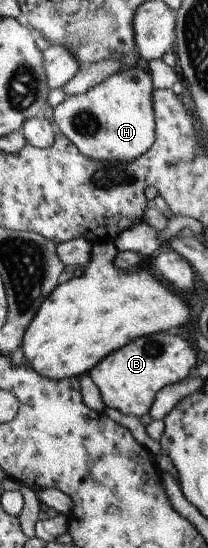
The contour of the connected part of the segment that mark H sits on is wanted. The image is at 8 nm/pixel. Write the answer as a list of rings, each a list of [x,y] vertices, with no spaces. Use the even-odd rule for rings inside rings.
[[[140,63],[110,75],[86,92],[67,96],[49,116],[56,130],[64,133],[84,156],[97,161],[130,162],[155,143],[154,90],[151,74]]]

